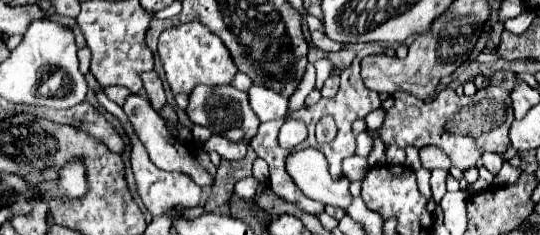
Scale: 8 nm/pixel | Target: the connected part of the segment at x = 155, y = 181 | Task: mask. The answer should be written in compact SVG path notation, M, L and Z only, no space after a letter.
M103 90L95 92L97 102L115 118L119 118L119 122L125 128L125 134L131 142L131 170L135 176L135 184L137 184L137 192L145 204L145 208L157 216L157 214L167 214L173 206L183 206L183 208L193 208L199 204L199 196L201 196L201 188L195 186L195 182L191 182L191 178L187 178L187 174L175 174L175 172L167 172L167 170L159 170L149 158L147 158L147 150L143 150L143 142L139 142L139 138L135 138L135 130L131 130L131 124L127 122L127 118L123 118L123 108L117 106L115 102L111 102Z

